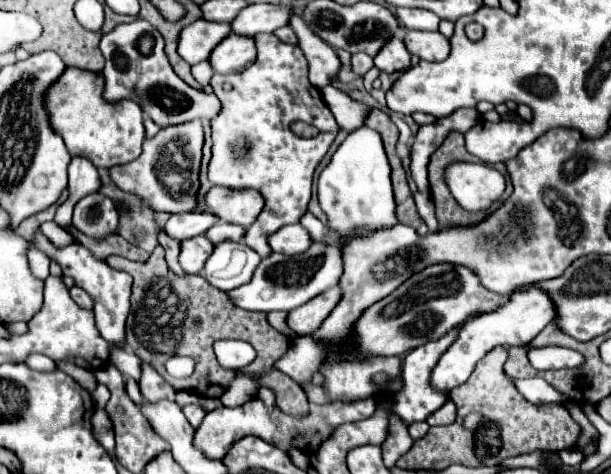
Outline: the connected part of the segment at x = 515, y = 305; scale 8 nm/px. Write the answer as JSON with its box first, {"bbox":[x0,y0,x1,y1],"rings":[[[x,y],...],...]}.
{"bbox":[431,287,557,391],"rings":[[[527,287],[525,291],[515,291],[511,301],[507,301],[505,305],[501,305],[497,311],[491,313],[483,313],[473,321],[467,321],[463,325],[463,329],[459,331],[459,339],[455,339],[455,343],[443,353],[437,365],[433,367],[431,373],[431,385],[437,391],[451,391],[453,387],[465,383],[469,379],[469,375],[475,369],[475,363],[493,347],[503,345],[503,347],[513,347],[513,345],[527,345],[533,337],[539,335],[539,331],[553,321],[553,317],[557,315],[557,307],[553,305],[553,299],[549,295],[549,291],[541,289],[541,287]]]}

